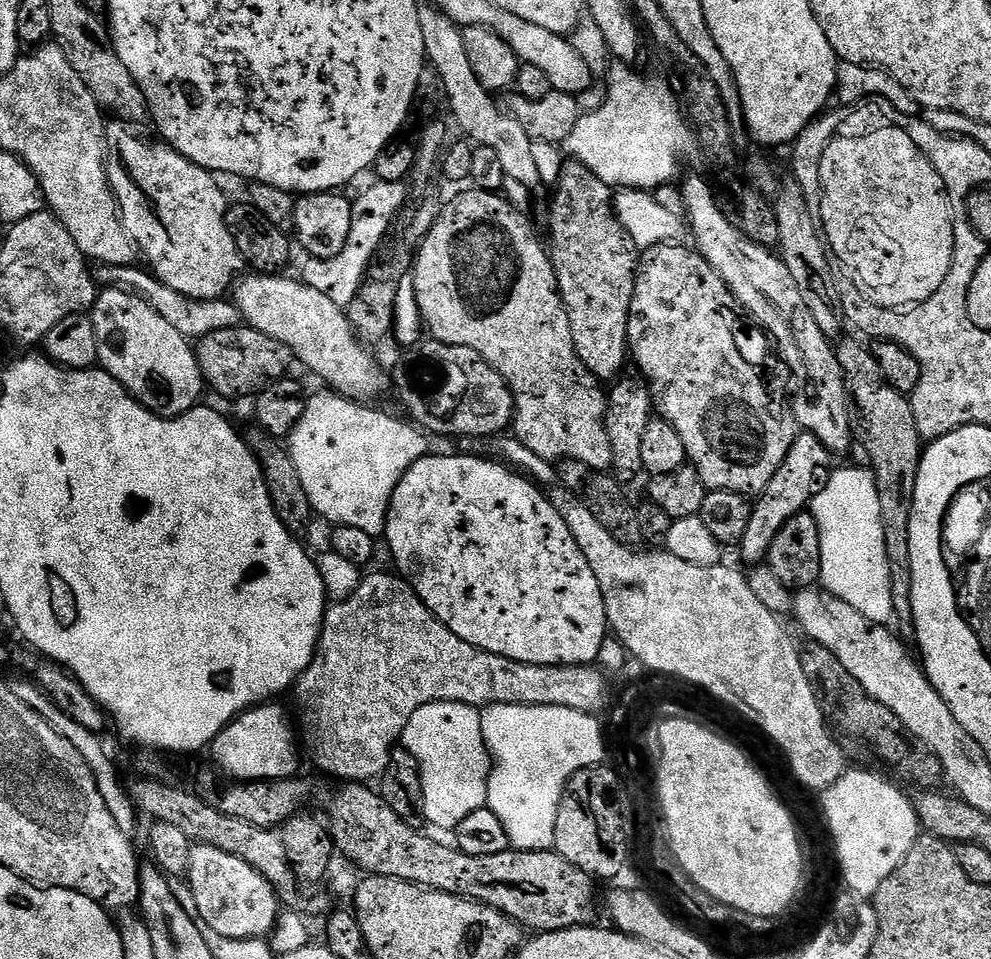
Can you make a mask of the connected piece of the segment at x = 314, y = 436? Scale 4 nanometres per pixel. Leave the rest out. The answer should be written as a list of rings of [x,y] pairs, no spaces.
[[[323,391],[307,397],[302,418],[287,437],[288,453],[298,466],[306,498],[310,498],[319,519],[329,520],[332,526],[349,524],[381,537],[394,490],[406,470],[429,455],[429,437],[407,419],[395,420],[384,412],[375,412],[372,406]]]

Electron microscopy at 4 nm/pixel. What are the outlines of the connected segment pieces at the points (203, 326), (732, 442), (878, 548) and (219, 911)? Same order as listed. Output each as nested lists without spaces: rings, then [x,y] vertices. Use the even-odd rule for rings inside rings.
[[[109,264],[101,267],[98,272],[99,283],[104,286],[127,288],[135,292],[137,296],[150,302],[154,310],[158,310],[158,314],[162,314],[162,318],[166,318],[166,322],[170,322],[170,326],[174,326],[178,334],[188,337],[189,341],[195,342],[206,334],[212,334],[214,330],[235,328],[241,323],[240,311],[231,299],[192,300],[186,294],[178,294],[178,290],[170,290],[170,286],[166,286],[166,282],[153,276],[147,267],[136,267],[132,264]]]
[[[680,242],[659,243],[651,248],[643,249],[640,257],[640,268],[636,271],[634,298],[630,302],[628,350],[634,364],[636,360],[637,366],[640,367],[638,369],[639,375],[648,381],[655,415],[659,419],[670,422],[670,426],[674,426],[674,430],[678,430],[678,438],[682,438],[682,446],[686,446],[687,463],[698,470],[705,489],[759,494],[766,490],[770,478],[774,478],[774,474],[778,474],[778,466],[782,466],[786,454],[790,454],[790,446],[794,446],[798,435],[798,425],[791,408],[785,406],[781,401],[781,405],[776,401],[776,396],[772,393],[767,378],[764,377],[764,367],[768,364],[767,358],[752,356],[755,352],[763,350],[765,337],[763,335],[760,335],[761,337],[748,336],[743,322],[740,321],[740,303],[737,300],[730,302],[726,296],[728,288],[726,282],[722,282],[720,275],[712,269],[710,262],[706,262],[699,252],[691,247],[688,247],[689,249],[683,248],[681,244]]]
[[[871,467],[864,468],[840,468],[829,475],[826,486],[817,496],[812,498],[810,511],[812,517],[818,522],[818,530],[820,531],[820,578],[819,583],[824,591],[834,594],[838,598],[842,598],[842,602],[850,602],[850,606],[854,606],[854,610],[858,610],[862,614],[866,614],[866,618],[870,618],[876,624],[885,626],[891,625],[896,618],[894,610],[894,598],[890,590],[890,562],[886,558],[886,534],[882,534],[882,506],[878,506],[878,490],[876,489],[876,479],[872,473]]]
[[[193,844],[186,879],[200,915],[216,933],[234,939],[254,939],[267,937],[275,928],[282,905],[270,882],[266,882],[250,862],[220,850],[218,846]]]

